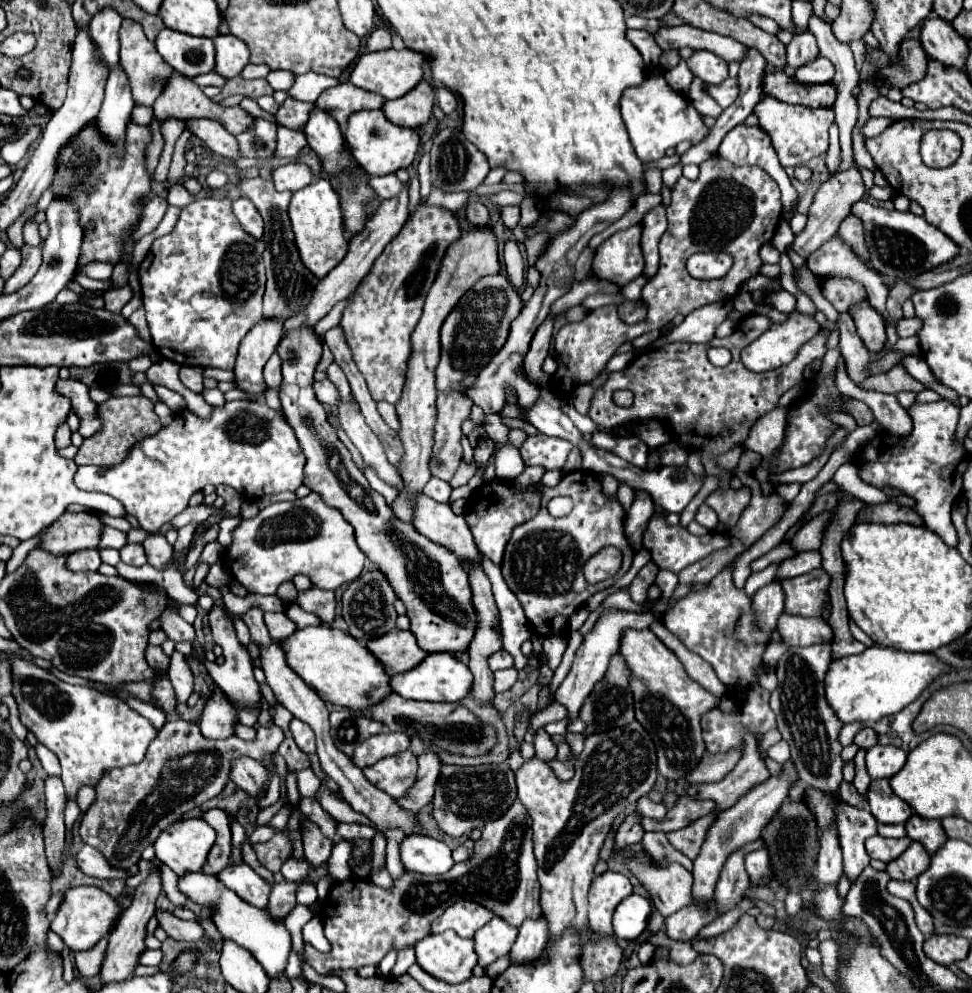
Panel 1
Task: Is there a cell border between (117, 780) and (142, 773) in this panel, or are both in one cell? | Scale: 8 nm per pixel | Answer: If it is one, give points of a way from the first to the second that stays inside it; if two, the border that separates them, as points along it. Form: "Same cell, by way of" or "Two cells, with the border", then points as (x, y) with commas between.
Same cell, by way of (134, 783)

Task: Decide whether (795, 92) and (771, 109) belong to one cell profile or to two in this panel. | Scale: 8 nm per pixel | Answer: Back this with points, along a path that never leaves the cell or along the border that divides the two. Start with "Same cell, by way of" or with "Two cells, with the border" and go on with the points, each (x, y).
Two cells, with the border (763, 97), (773, 97), (784, 103), (801, 105), (810, 109), (833, 107)

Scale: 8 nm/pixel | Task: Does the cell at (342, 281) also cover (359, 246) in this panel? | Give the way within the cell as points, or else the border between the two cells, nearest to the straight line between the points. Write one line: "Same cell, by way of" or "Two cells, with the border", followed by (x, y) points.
Same cell, by way of (353, 264)

